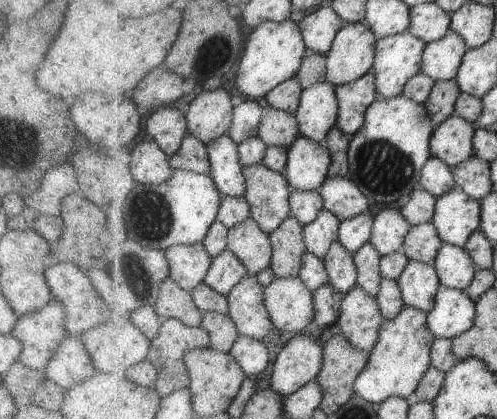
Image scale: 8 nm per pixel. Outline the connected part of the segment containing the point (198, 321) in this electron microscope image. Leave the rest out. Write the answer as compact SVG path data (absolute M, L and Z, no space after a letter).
M171 277L160 287L160 296L154 307L164 320L178 319L186 326L202 327L203 312L194 304L192 292L181 288Z

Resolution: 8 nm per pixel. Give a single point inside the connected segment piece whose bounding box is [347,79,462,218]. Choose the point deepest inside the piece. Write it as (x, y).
(386, 158)

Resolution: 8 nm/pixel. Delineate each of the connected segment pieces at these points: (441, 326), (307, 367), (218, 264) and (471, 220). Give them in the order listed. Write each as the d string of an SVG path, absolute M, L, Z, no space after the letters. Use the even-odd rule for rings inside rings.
M441 286L436 295L436 304L433 311L428 314L428 328L436 339L455 339L457 336L468 332L476 323L476 302L462 289L453 289Z
M314 332L311 335L293 336L277 355L270 379L271 388L285 396L285 399L289 395L297 393L299 389L304 388L307 384L313 383L320 374L324 363L324 344L317 340L318 334L319 332Z
M226 249L212 260L204 282L216 292L228 297L233 288L248 275L248 269L241 263L241 260L234 256L231 250Z
M462 189L437 199L433 223L443 243L463 247L481 225L481 204Z

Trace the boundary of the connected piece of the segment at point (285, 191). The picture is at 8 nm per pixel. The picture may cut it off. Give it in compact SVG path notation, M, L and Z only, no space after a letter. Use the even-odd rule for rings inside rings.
M263 164L244 168L246 179L246 194L244 198L248 201L251 208L251 215L260 225L265 233L277 231L281 224L292 215L290 208L290 197L292 196L292 186L286 180L283 173L274 172Z

